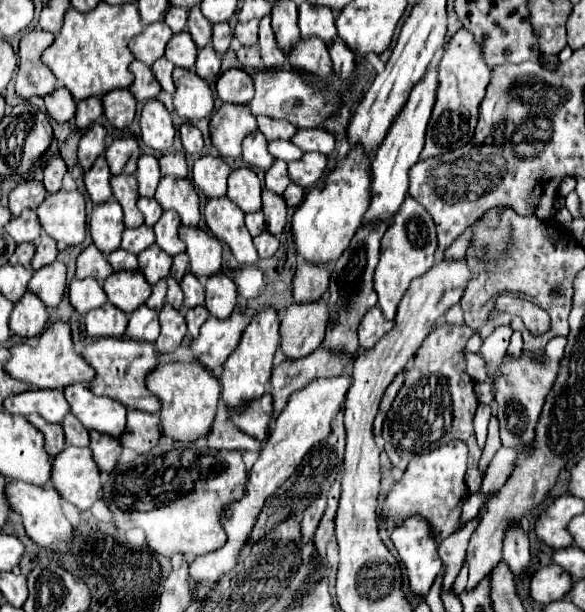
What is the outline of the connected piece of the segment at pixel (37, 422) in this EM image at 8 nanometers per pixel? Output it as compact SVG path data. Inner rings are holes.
M39 413L27 417L31 425L35 425L47 439L47 453L49 455L59 455L65 447L65 433L61 429L59 423L47 423L43 421L43 417L39 417Z

